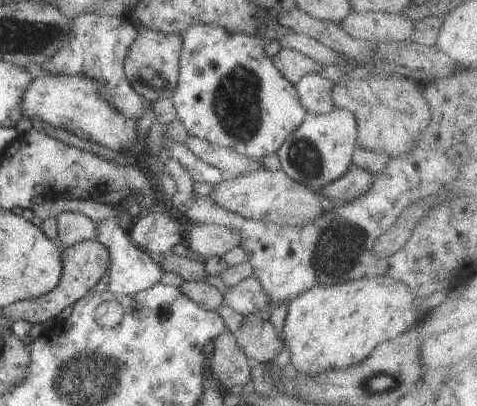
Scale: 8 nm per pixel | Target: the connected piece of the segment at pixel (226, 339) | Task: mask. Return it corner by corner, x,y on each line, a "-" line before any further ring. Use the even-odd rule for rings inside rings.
228,329
212,341
211,372
227,390
237,384
246,385
251,380
253,362
247,359
238,341
237,335

